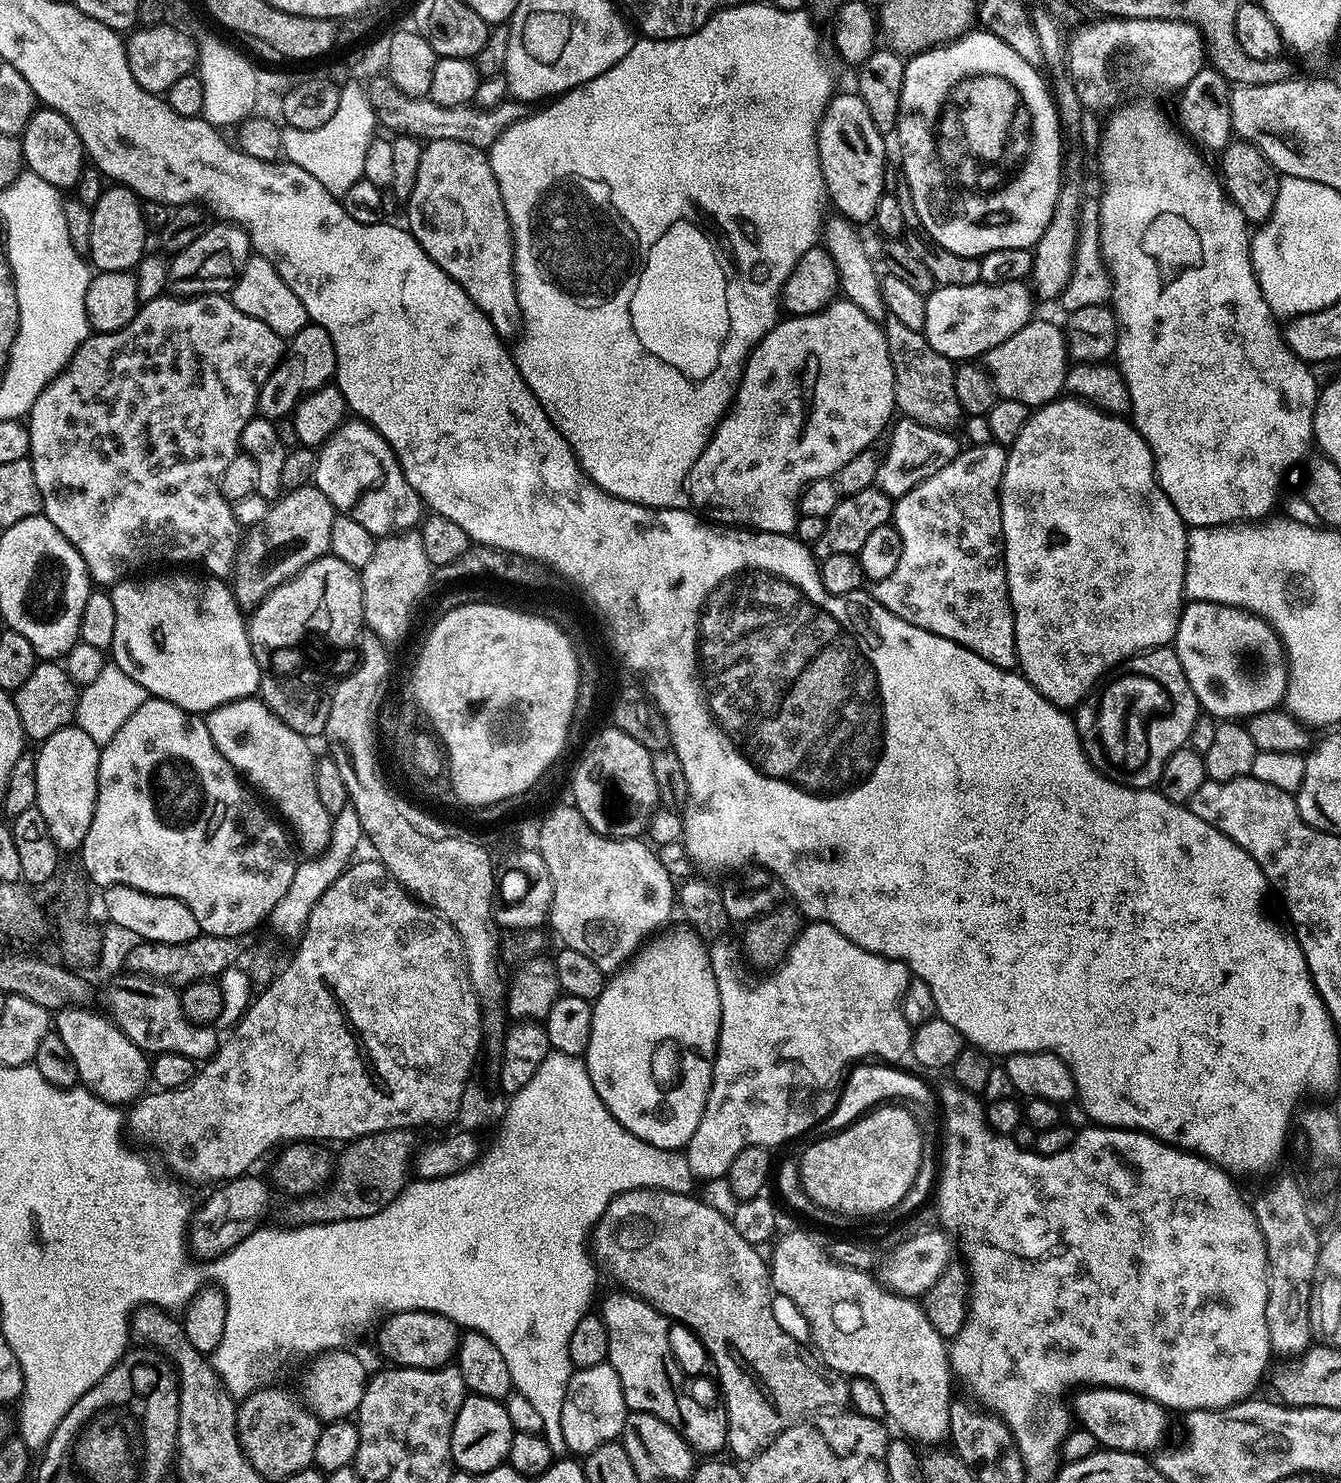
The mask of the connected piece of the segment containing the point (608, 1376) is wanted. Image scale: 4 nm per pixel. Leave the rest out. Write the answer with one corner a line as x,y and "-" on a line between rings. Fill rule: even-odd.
611,1364
575,1369
566,1390
566,1402
562,1402
562,1438
566,1438
568,1452
589,1454
604,1443
619,1441
628,1413
622,1382

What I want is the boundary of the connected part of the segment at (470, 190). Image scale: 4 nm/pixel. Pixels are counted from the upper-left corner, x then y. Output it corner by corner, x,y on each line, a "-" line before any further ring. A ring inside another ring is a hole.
430,140
424,144
422,150
422,162
418,162
418,178
414,182
414,190
408,195
406,201
408,207
408,221
406,227
413,238
426,250
426,254
436,265
438,265
448,277
462,286
472,299
477,310
492,324
497,335
507,338
521,331
522,321
520,319
520,307
518,306
518,294
516,293
516,262
514,259
514,245
512,242
512,227
506,214
506,206
502,202
502,194
498,190
498,182
494,178
494,170
488,161
488,153
483,148
475,148
466,142
446,142
445,140

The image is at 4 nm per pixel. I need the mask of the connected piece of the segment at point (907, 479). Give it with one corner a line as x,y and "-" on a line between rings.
897,419
887,433
888,445
884,448
884,456
882,452
876,465
875,487
890,497
899,498
914,486
926,482
926,478
938,474
942,466
946,466
962,451
961,441
956,441
950,432
920,425
910,419

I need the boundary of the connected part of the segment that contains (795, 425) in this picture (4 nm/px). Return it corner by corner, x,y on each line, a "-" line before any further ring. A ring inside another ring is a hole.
836,298
821,312
815,312
809,316
781,319
752,347
752,352
744,363
744,373
740,376
740,385
736,388
732,407
728,409
724,419
716,425
707,446
690,470
686,491
691,507
701,517
720,526
743,526
748,530
773,532
783,536
795,533
801,490
815,480
835,477
836,472
842,470
846,462
850,462
850,458
869,451
873,447
872,443
880,435
880,439
885,435
886,429
893,423
896,411
894,370
891,366
890,351
887,350
883,327
877,321
871,320
854,302
845,298

